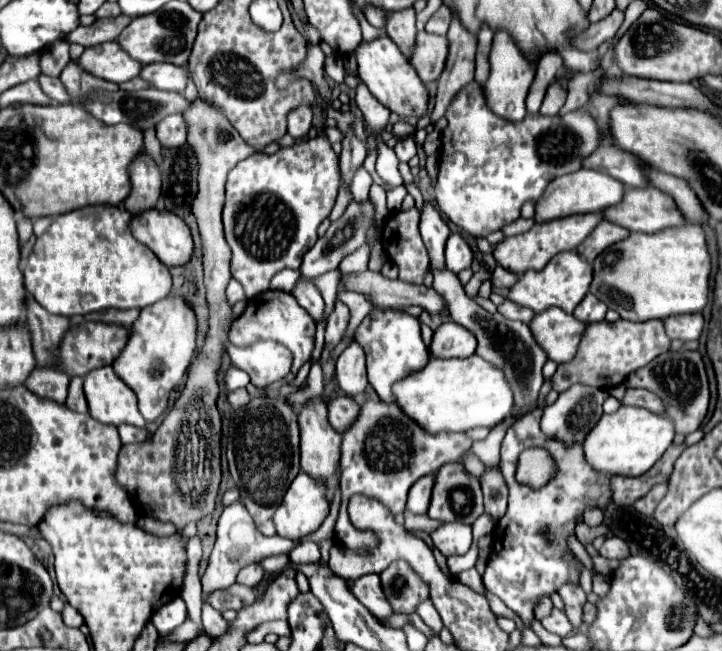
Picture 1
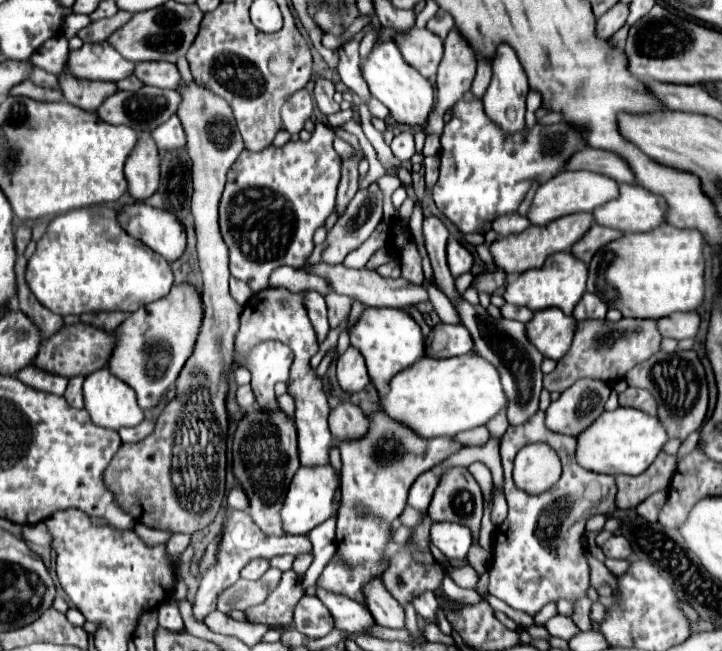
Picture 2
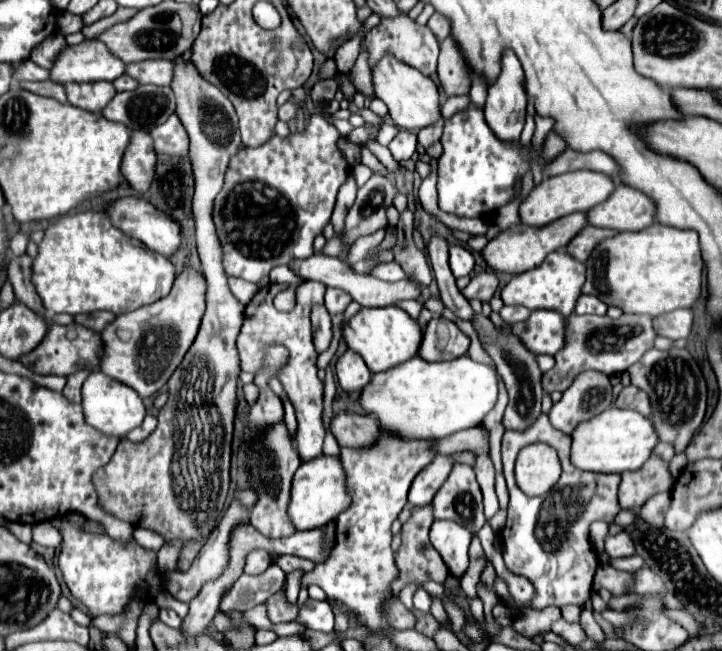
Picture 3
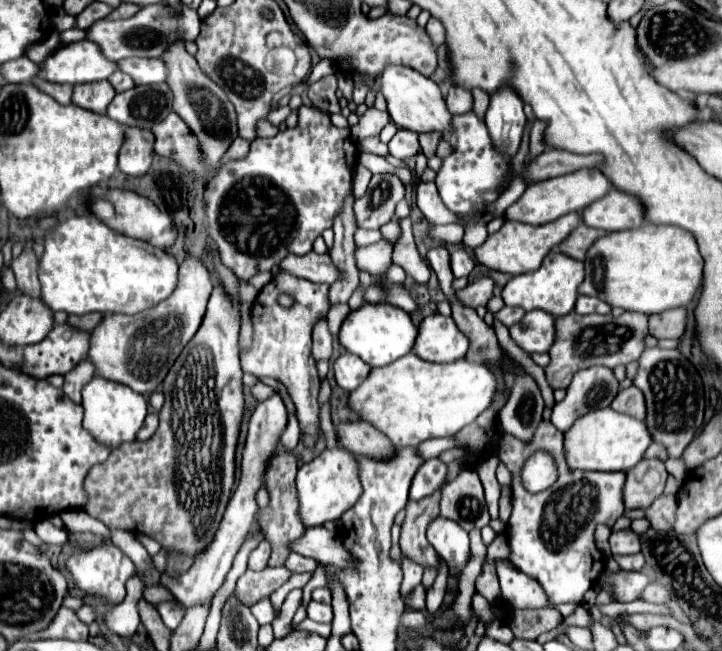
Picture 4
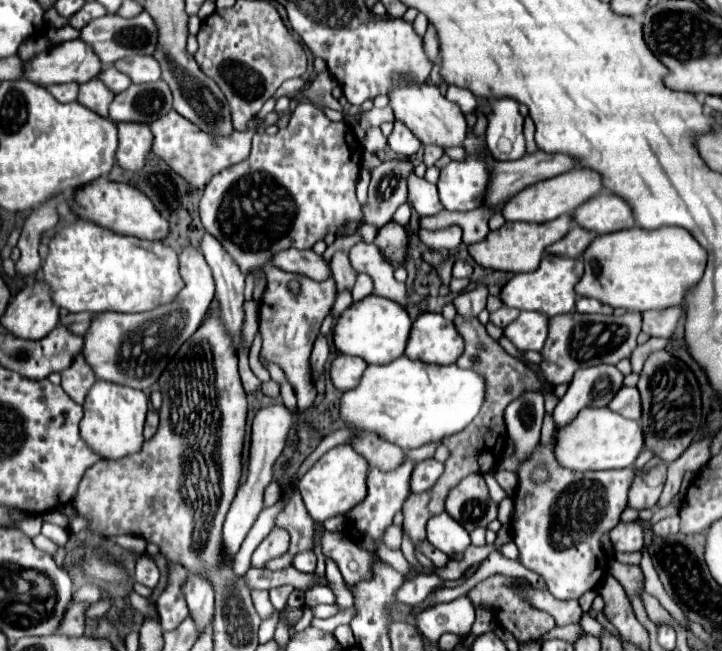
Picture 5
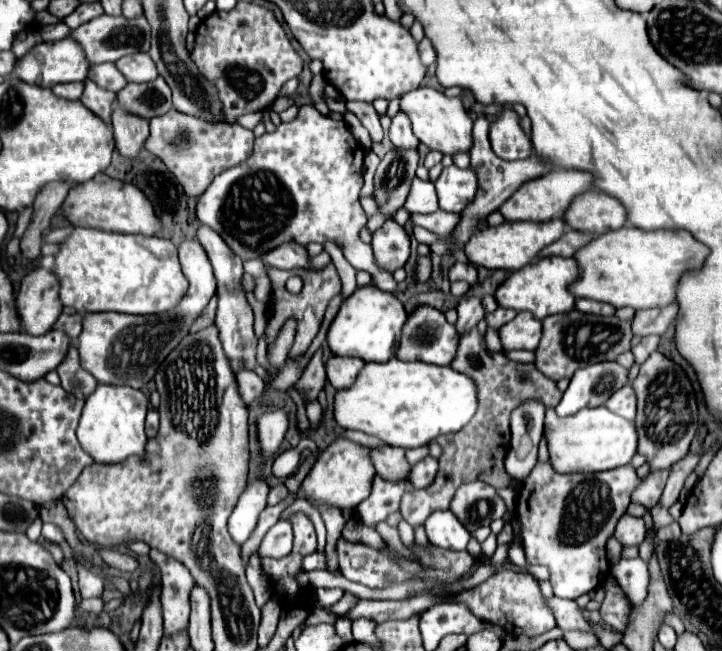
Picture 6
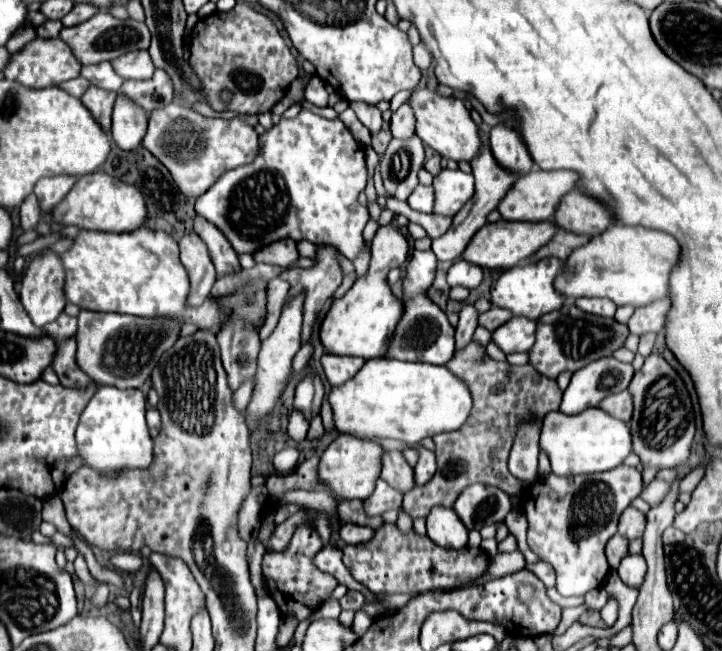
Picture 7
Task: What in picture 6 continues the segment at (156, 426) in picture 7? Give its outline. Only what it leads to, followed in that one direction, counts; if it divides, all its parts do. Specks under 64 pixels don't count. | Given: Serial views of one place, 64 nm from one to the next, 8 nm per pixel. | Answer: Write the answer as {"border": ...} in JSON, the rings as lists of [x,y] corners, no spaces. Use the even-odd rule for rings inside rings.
{"border":[[[150,408],[148,416],[146,416],[146,436],[154,438],[156,432],[158,432],[158,412],[154,408]]]}

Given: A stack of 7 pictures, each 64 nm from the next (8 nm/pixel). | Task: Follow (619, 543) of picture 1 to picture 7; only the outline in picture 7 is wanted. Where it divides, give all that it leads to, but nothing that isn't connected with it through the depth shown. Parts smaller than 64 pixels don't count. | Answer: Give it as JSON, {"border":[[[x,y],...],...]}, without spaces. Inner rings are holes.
{"border":[[[628,506],[620,516],[618,534],[624,536],[626,540],[636,540],[636,538],[642,538],[644,528],[646,528],[646,516],[642,512],[638,512],[636,508]]]}

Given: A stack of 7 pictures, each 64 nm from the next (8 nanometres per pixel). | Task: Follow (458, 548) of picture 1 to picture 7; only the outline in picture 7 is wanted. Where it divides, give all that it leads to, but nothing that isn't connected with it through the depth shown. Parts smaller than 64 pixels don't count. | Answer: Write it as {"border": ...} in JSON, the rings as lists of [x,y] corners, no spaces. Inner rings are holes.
{"border":[[[436,506],[426,518],[426,528],[428,528],[428,538],[442,546],[442,548],[466,548],[468,544],[468,530],[456,516],[452,508],[442,508]]]}

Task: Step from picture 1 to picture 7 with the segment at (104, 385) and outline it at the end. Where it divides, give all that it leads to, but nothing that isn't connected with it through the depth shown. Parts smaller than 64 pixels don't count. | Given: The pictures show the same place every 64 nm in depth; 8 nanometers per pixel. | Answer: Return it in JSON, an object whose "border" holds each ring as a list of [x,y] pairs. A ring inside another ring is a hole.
{"border":[[[100,386],[94,396],[90,398],[88,406],[84,408],[80,416],[80,424],[76,428],[76,442],[78,452],[84,458],[84,462],[98,472],[116,472],[122,468],[148,468],[152,462],[152,438],[148,434],[146,426],[146,396],[140,390],[134,388],[112,388],[112,386]]]}

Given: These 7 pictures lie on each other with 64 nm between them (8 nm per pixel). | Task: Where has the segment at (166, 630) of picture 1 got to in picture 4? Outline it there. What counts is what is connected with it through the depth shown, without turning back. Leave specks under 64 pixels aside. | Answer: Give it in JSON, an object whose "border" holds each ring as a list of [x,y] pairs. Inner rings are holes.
{"border":[[[160,604],[160,606],[156,606],[156,608],[158,608],[164,624],[166,624],[168,628],[176,630],[178,624],[180,624],[180,620],[182,620],[182,616],[184,616],[184,612],[182,612],[180,608],[176,608],[176,604]]]}

